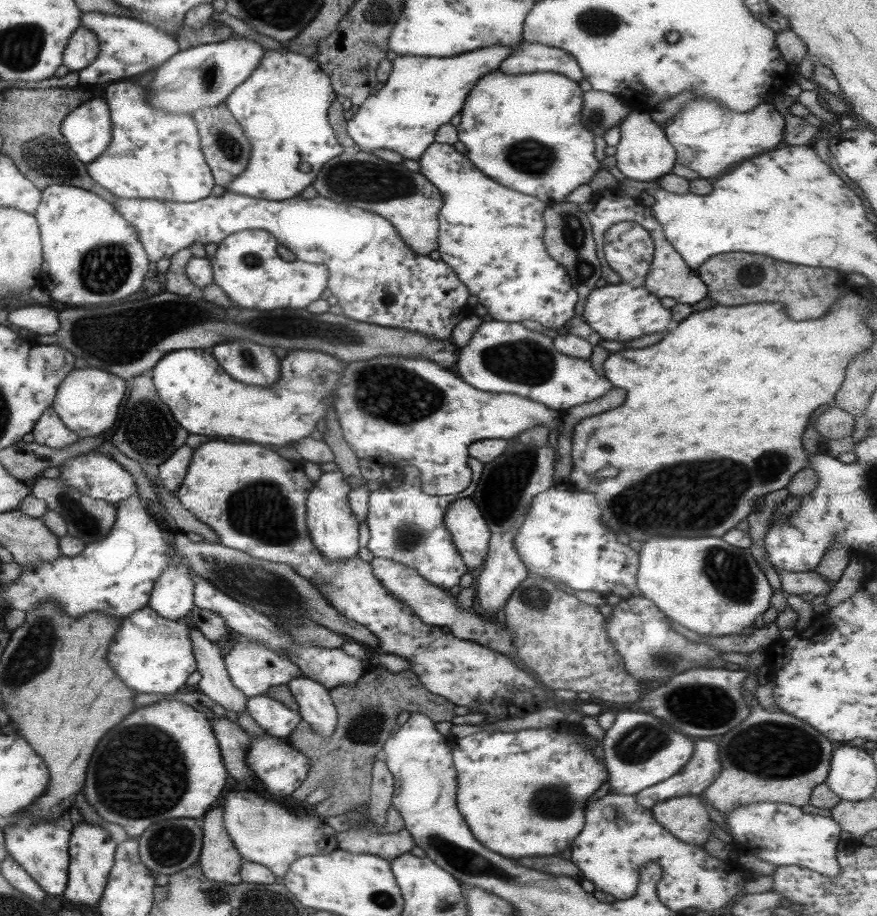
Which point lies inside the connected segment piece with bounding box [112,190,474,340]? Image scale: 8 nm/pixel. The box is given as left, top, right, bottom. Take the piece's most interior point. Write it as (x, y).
(378, 279)

